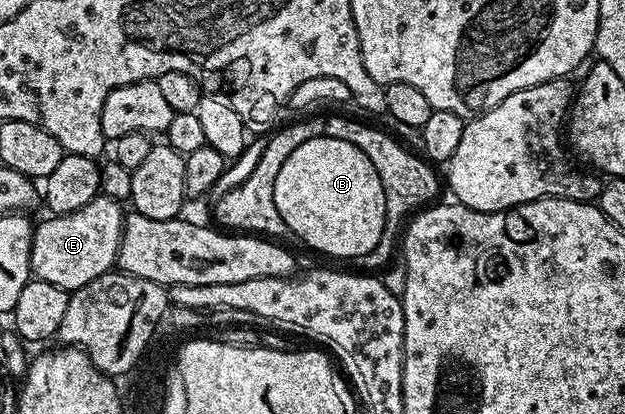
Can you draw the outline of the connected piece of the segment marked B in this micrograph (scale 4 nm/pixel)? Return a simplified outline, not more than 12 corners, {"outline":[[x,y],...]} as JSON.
{"outline":[[323,135],[276,175],[282,224],[361,259],[380,243],[384,187],[368,155]]}

